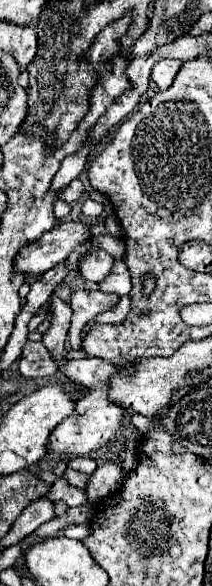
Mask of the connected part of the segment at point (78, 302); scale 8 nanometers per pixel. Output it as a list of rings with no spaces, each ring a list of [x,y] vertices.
[[[79,289],[71,295],[69,307],[73,309],[71,329],[69,329],[69,345],[77,351],[81,349],[81,331],[83,327],[95,319],[99,313],[111,311],[119,303],[119,295],[103,293],[99,289]]]

